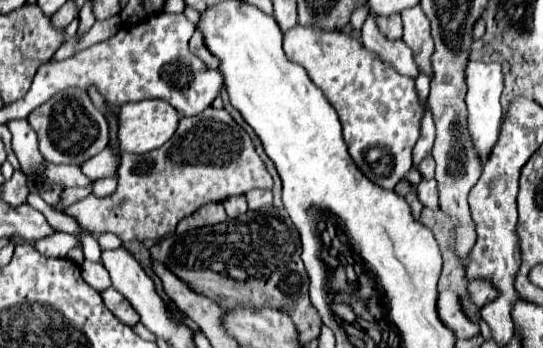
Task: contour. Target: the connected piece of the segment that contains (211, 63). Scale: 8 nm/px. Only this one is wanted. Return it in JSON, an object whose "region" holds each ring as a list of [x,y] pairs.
{"region":[[[199,31],[191,37],[191,41],[189,41],[189,49],[191,49],[191,53],[197,55],[207,67],[217,69],[217,61],[215,61],[215,57],[211,57],[211,53],[207,53],[207,47],[203,45],[203,39],[199,37]]]}

